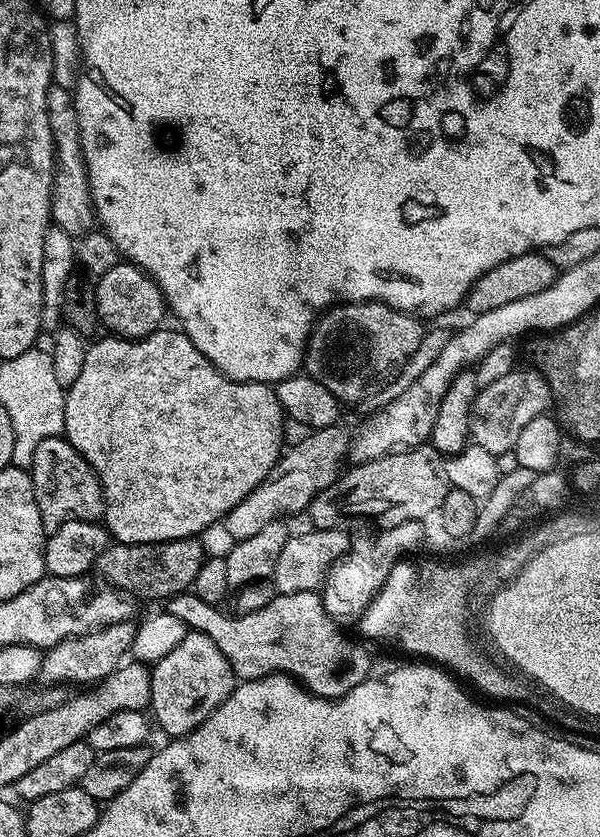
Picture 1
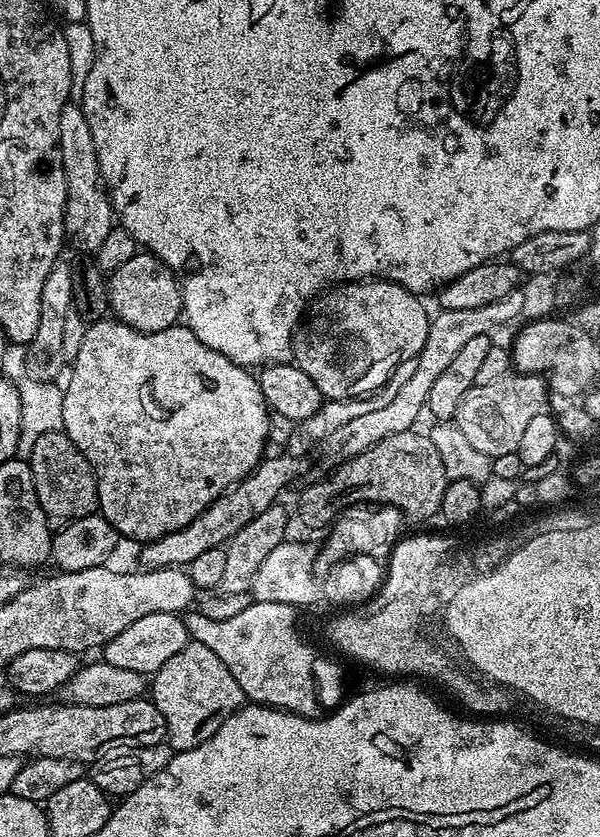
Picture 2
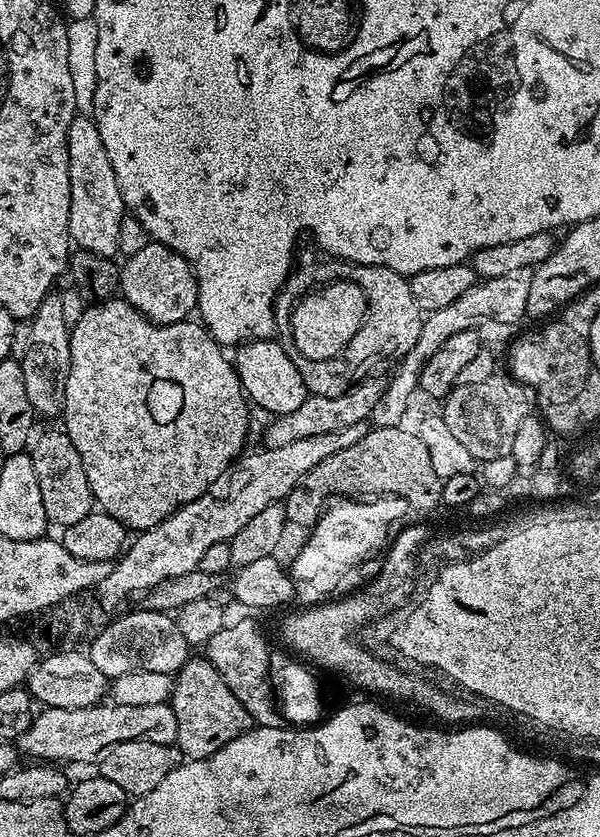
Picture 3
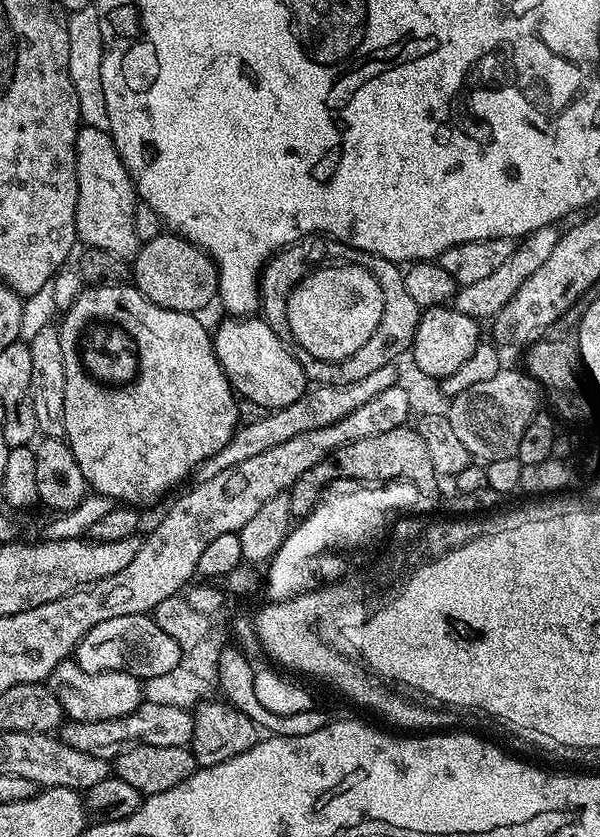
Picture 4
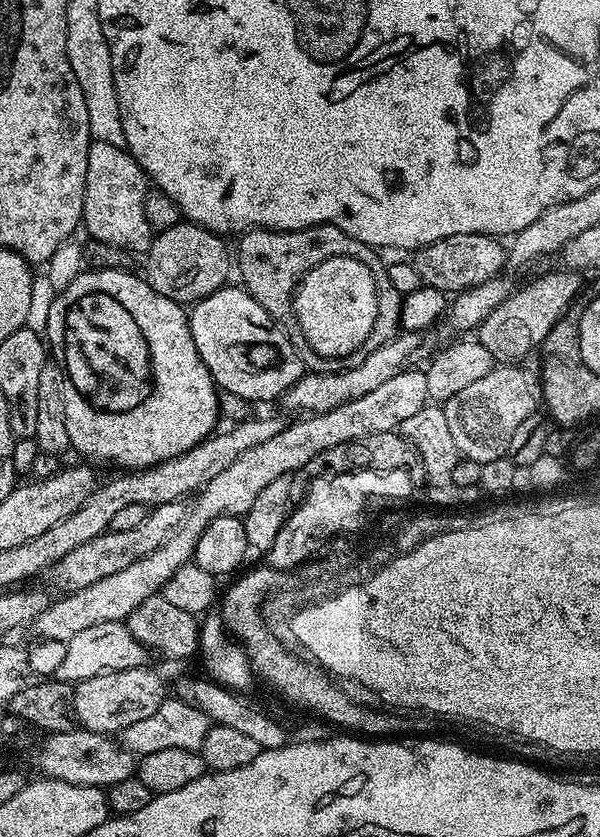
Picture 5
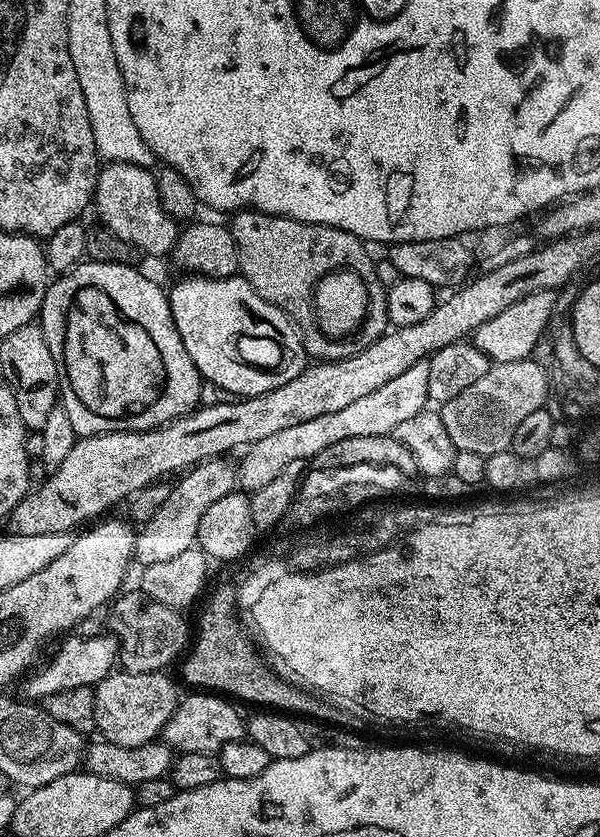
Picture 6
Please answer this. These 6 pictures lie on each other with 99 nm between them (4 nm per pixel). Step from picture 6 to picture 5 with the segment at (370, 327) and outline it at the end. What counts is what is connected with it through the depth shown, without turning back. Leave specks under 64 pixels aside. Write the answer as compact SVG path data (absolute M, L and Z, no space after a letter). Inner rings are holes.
M315 224L313 228L304 228L301 232L278 232L270 228L253 228L243 233L239 237L239 240L240 256L238 252L238 276L240 272L241 278L244 279L242 281L243 287L285 329L292 330L297 327L296 317L293 313L293 297L295 288L301 278L320 263L320 256L344 255L346 258L357 259L364 263L364 265L369 266L376 280L377 320L373 326L373 329L376 331L376 336L368 336L368 338L374 338L374 342L378 342L378 340L382 342L382 338L384 338L384 344L397 339L398 333L401 331L400 301L402 297L399 290L390 282L388 267L385 260L383 261L381 258L383 255L377 249L370 247L368 244L358 242L358 238L350 238L350 234L338 230L338 226L334 226L333 224Z

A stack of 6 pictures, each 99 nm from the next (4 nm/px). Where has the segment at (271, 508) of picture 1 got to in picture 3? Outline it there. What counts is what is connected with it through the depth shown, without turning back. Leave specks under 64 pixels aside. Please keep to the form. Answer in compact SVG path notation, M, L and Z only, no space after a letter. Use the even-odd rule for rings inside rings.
M527 268L514 270L514 274L506 274L506 278L480 280L470 290L466 290L466 294L450 302L450 306L427 313L422 322L422 334L418 334L418 342L414 342L414 346L399 361L400 369L389 382L388 389L379 393L376 406L372 409L371 423L378 428L394 428L405 423L404 415L412 404L412 395L417 395L424 364L434 358L434 354L438 354L440 347L454 338L454 334L479 329L479 324L488 324L491 320L497 320L500 324L516 324L520 319L525 319L528 316L532 273L533 269Z

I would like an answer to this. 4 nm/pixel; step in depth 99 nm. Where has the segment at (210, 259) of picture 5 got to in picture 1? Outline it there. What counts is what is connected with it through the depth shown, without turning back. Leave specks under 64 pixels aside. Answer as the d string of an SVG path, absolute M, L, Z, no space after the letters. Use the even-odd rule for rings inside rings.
M118 262L106 270L106 274L95 277L94 287L96 290L96 309L98 318L103 327L108 327L107 331L113 336L119 336L121 340L140 340L144 336L149 336L152 332L161 331L160 324L166 317L166 305L162 290L152 281L152 277L144 273L137 264Z

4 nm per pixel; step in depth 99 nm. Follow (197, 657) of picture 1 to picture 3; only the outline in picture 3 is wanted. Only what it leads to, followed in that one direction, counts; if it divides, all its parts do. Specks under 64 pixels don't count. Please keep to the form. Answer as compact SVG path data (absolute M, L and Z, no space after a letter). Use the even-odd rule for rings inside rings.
M189 658L175 673L172 682L172 699L174 718L178 718L178 738L175 747L180 749L181 757L190 760L210 758L226 742L238 738L243 732L253 727L252 715L234 698L234 690L226 686L226 678L218 674L218 670L207 658Z

